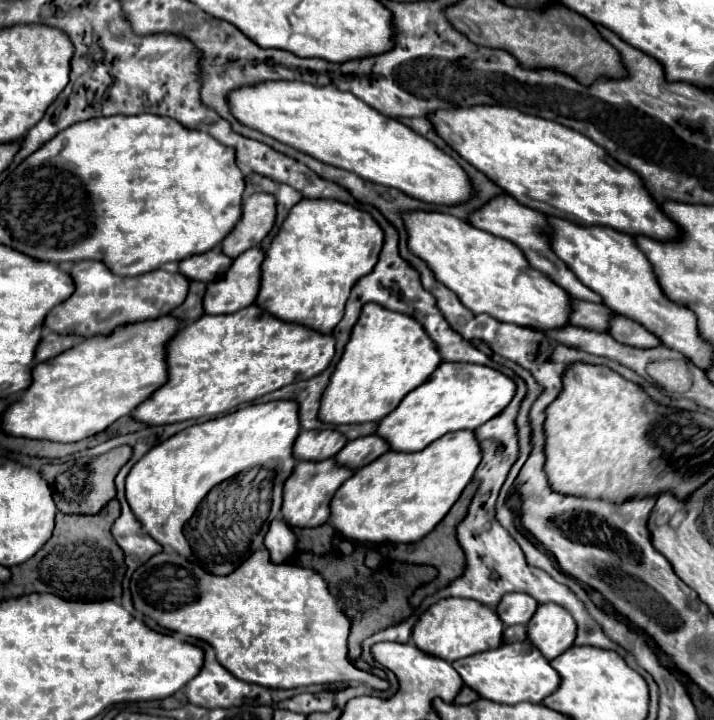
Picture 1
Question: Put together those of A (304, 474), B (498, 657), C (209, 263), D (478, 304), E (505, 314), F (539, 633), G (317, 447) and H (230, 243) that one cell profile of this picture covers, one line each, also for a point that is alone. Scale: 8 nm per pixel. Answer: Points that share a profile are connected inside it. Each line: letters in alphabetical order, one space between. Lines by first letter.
A
B
C
D E
F
G
H

